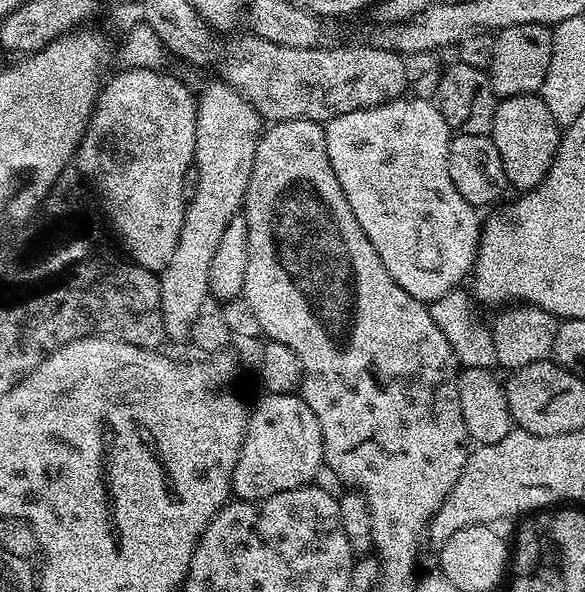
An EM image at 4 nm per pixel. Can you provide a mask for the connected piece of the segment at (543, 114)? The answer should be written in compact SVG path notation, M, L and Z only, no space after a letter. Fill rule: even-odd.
M519 94L497 101L490 137L498 148L498 156L502 156L502 168L513 191L533 190L544 181L550 164L556 159L561 133L562 127L550 116L550 108L536 94Z

